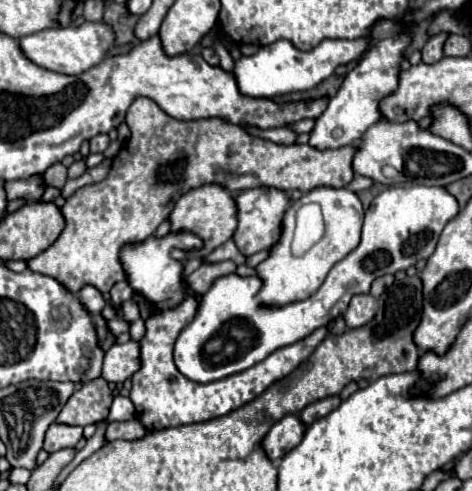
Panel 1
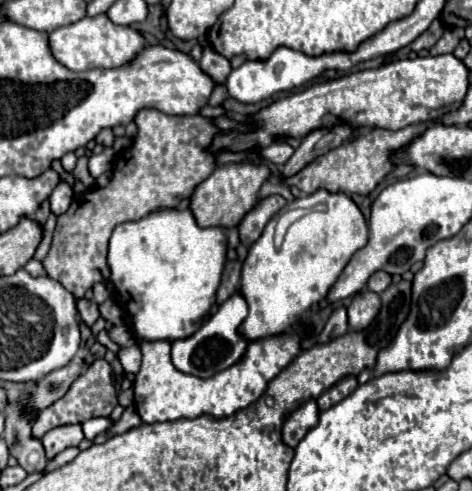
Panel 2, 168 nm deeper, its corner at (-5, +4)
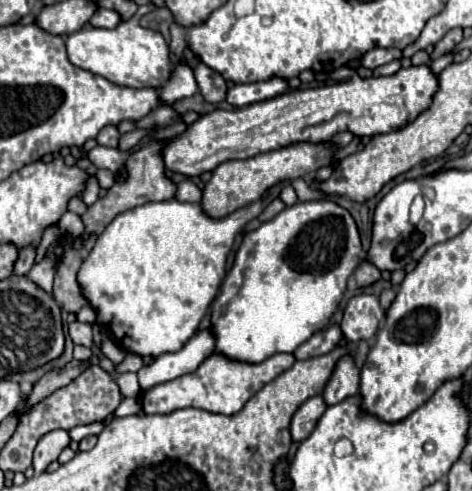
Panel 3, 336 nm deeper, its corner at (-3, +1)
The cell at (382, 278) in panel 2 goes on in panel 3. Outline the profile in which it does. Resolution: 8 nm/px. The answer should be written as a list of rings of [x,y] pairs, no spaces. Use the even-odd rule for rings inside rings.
[[[362,261],[362,263],[358,265],[354,277],[356,277],[358,287],[368,287],[368,285],[372,285],[372,283],[376,283],[376,281],[380,279],[380,271],[378,271],[372,263]]]

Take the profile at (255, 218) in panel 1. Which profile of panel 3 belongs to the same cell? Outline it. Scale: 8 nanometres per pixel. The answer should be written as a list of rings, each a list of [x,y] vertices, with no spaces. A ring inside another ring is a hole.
[[[274,199],[274,201],[272,201],[272,203],[270,203],[262,213],[260,213],[258,219],[260,219],[260,221],[270,221],[270,219],[274,219],[274,217],[284,209],[284,207],[286,207],[286,205],[284,205],[282,199]]]

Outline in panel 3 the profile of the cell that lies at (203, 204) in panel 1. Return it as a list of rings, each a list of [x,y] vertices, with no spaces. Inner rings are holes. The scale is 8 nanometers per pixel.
[[[296,143],[290,147],[282,147],[276,151],[260,153],[250,159],[238,159],[238,161],[226,161],[218,165],[212,171],[212,179],[206,183],[202,191],[202,209],[208,217],[212,219],[224,219],[230,213],[234,213],[240,207],[250,205],[256,201],[266,189],[276,185],[282,179],[296,179],[302,175],[308,175],[316,171],[322,165],[328,165],[332,161],[332,149],[328,143],[318,143],[318,145],[308,145],[308,143]]]

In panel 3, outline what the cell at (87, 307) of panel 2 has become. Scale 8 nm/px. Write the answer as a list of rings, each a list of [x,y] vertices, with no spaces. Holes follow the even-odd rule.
[[[74,321],[74,323],[70,323],[68,331],[70,331],[70,337],[74,339],[76,345],[92,347],[92,325],[88,325],[88,323],[80,323],[80,321]]]

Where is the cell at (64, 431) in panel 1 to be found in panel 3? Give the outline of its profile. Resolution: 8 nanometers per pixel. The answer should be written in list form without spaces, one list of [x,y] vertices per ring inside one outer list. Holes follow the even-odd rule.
[[[56,429],[56,431],[46,433],[34,449],[34,471],[42,473],[52,461],[58,459],[62,449],[68,447],[70,441],[72,439],[70,439],[68,431],[64,431],[64,429]]]

